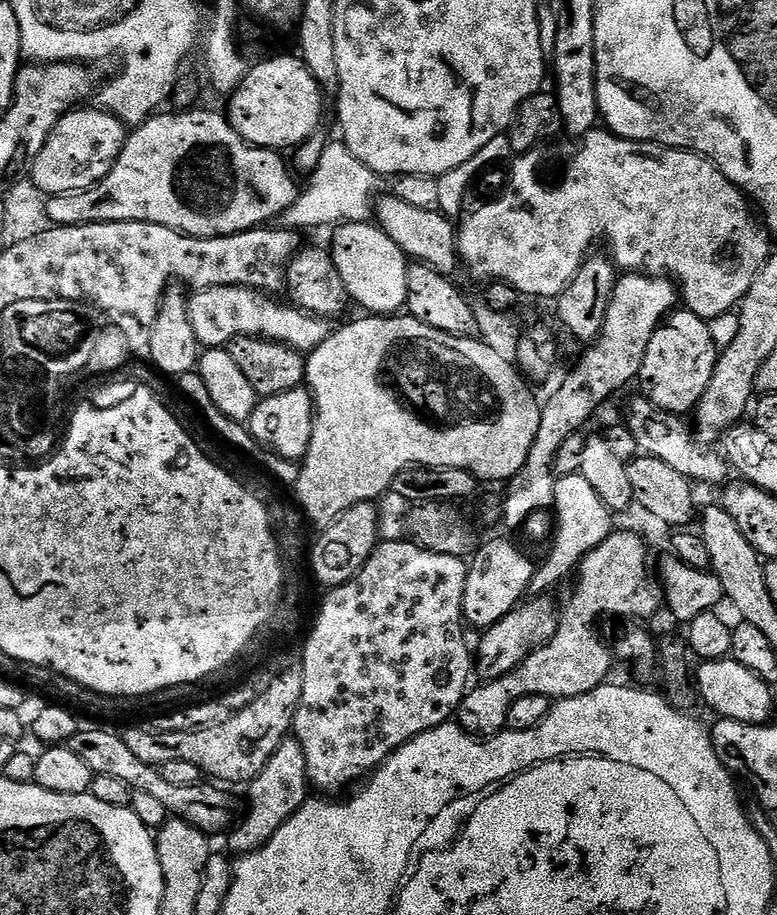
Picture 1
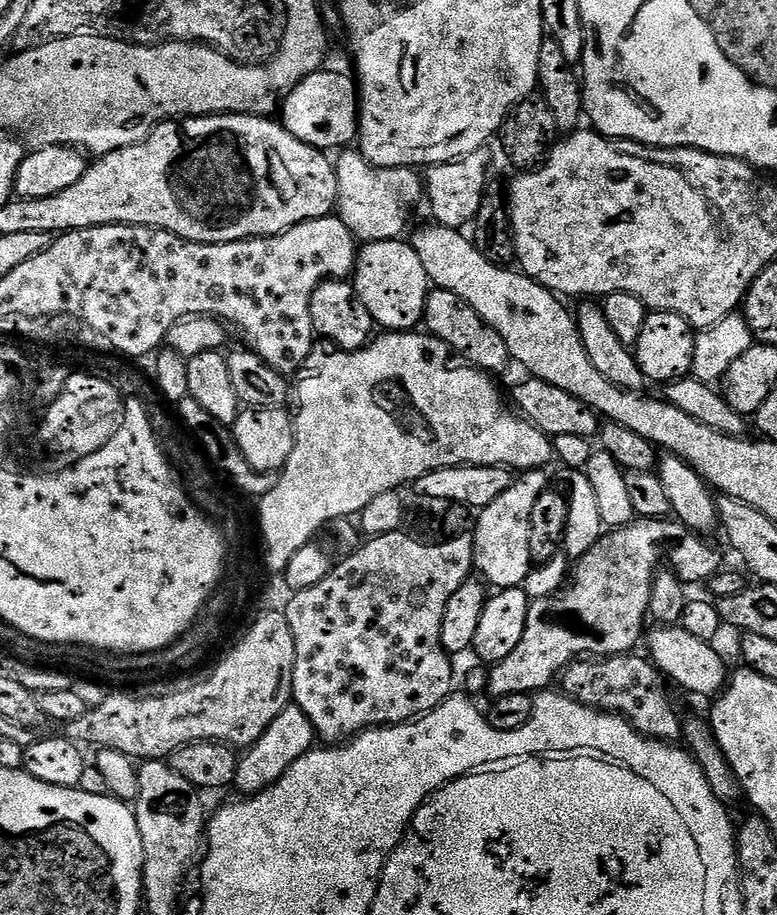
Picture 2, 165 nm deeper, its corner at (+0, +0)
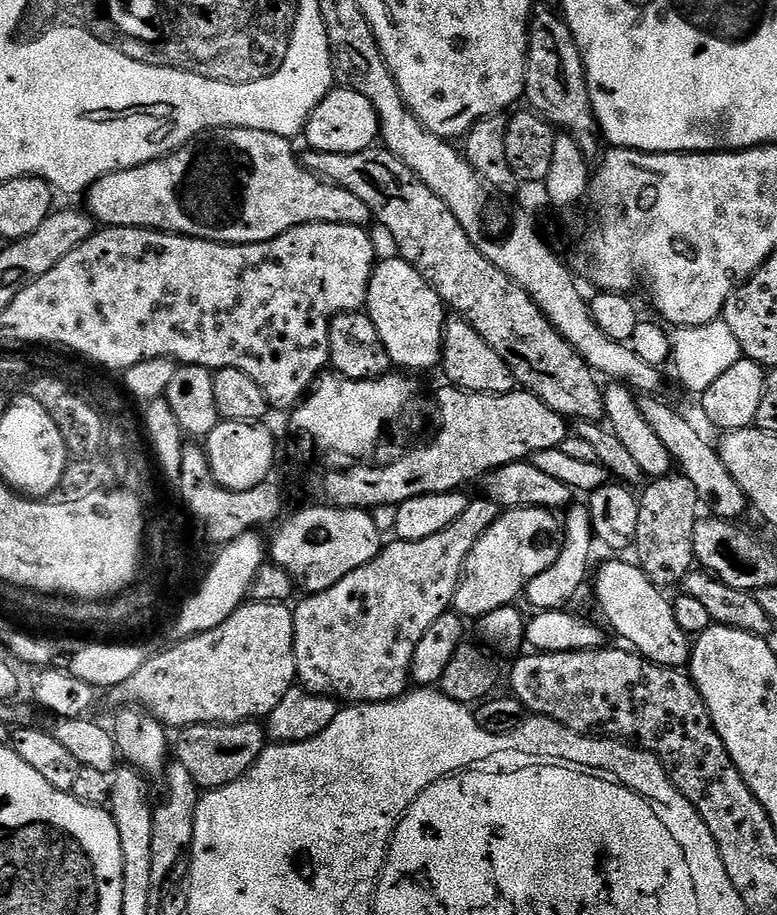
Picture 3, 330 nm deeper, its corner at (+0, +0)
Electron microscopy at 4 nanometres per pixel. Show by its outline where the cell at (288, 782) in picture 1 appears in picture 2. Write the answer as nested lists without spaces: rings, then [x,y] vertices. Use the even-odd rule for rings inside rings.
[[[295,702],[287,704],[282,714],[278,714],[278,718],[274,718],[274,722],[266,726],[266,734],[262,734],[262,738],[258,738],[258,742],[254,742],[251,748],[237,759],[234,774],[235,791],[240,791],[237,793],[241,797],[256,796],[259,792],[264,792],[271,784],[278,782],[278,778],[282,778],[282,774],[286,774],[286,770],[290,770],[290,766],[298,762],[298,758],[311,752],[317,740],[310,718],[302,714]]]

